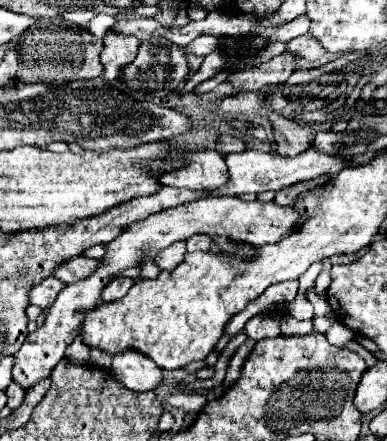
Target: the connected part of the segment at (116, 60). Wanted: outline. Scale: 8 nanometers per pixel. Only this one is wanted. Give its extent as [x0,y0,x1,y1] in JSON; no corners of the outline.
[101,32,139,80]

